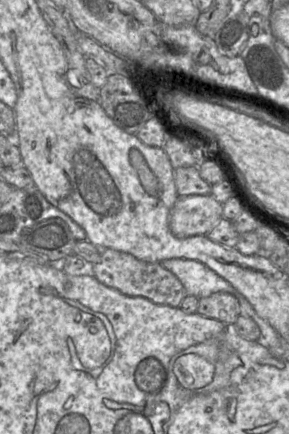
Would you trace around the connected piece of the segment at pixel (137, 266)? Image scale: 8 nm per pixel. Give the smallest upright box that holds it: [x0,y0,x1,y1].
[93,249,186,307]

